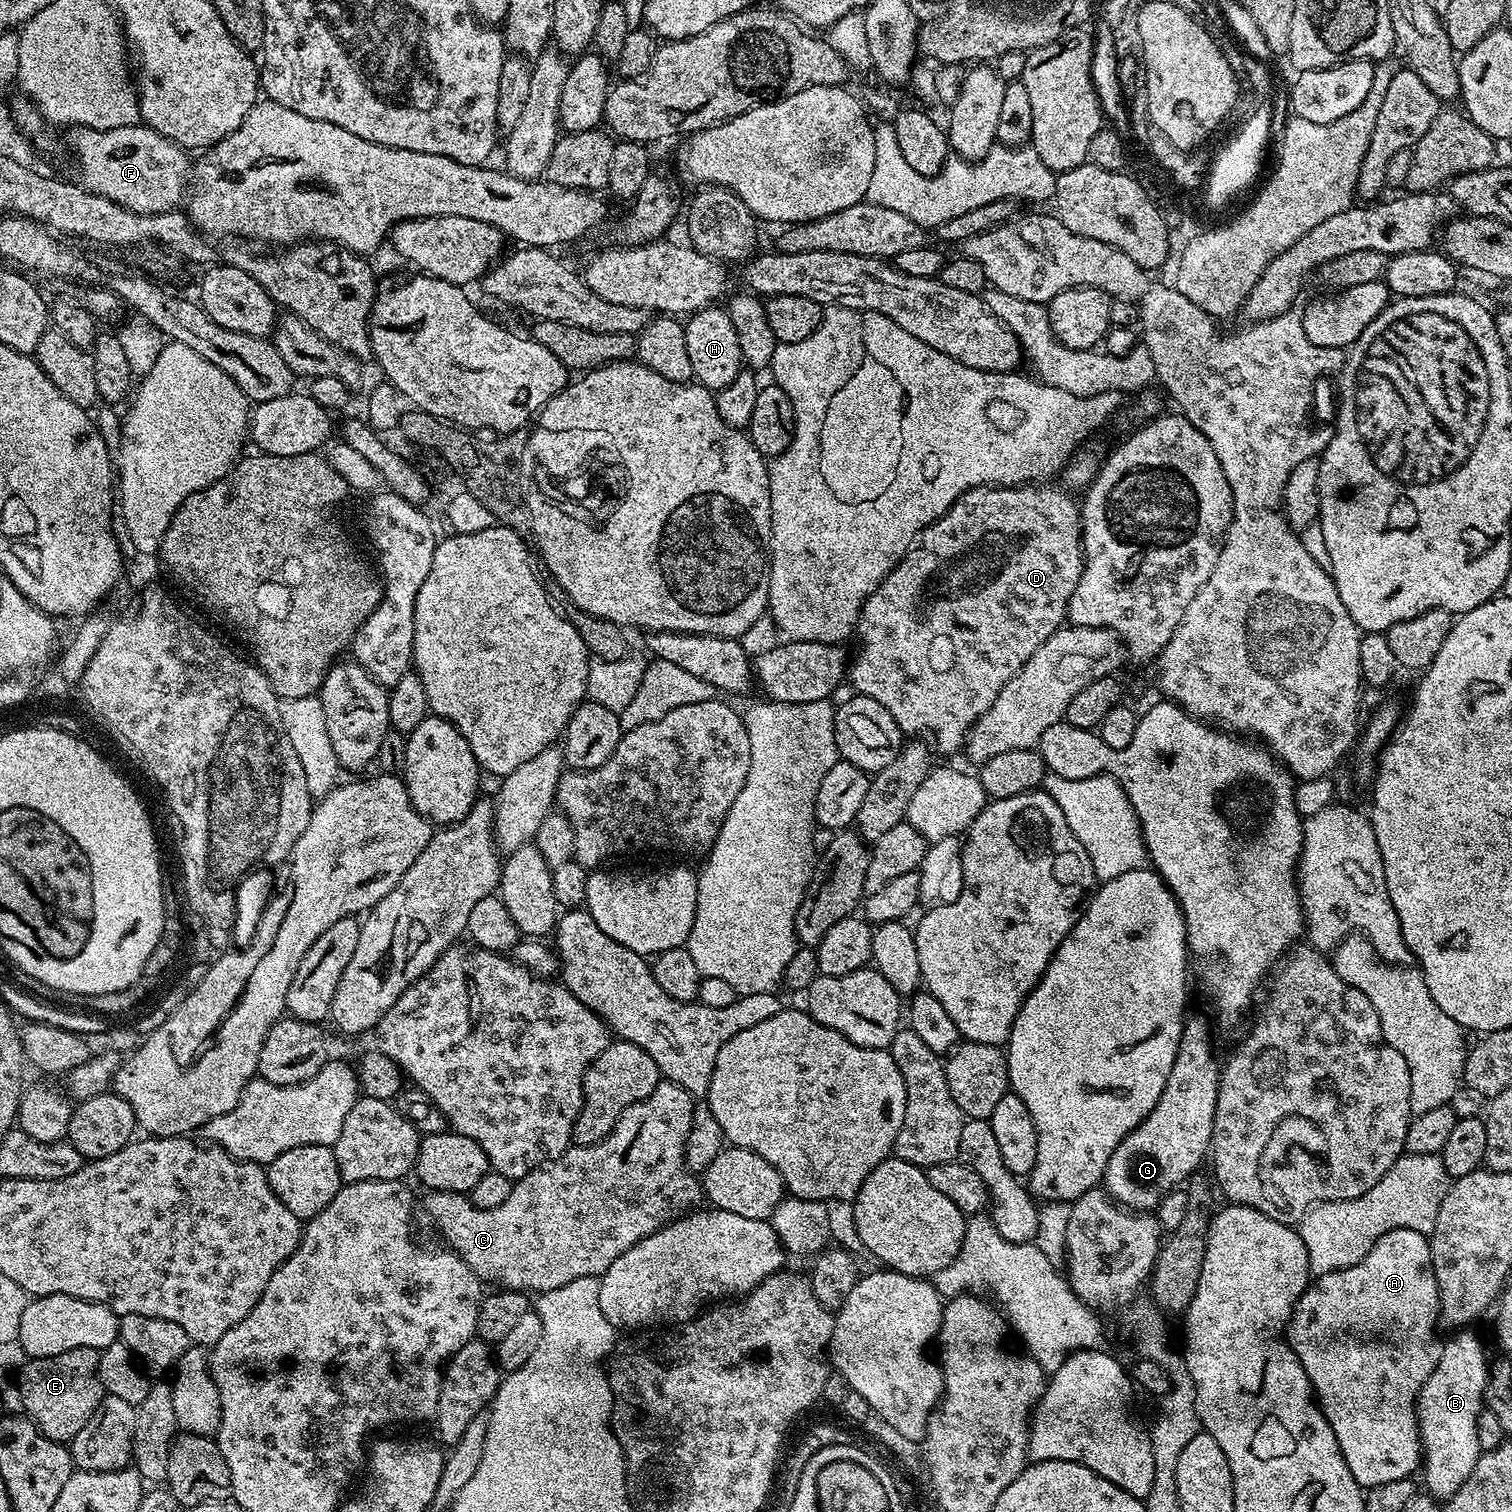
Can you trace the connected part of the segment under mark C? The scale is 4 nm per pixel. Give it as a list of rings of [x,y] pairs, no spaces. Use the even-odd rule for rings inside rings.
[[[661,1079],[650,1098],[634,1102],[618,1118],[614,1130],[597,1144],[570,1146],[559,1158],[513,1183],[510,1198],[494,1210],[478,1210],[462,1192],[429,1191],[424,1212],[444,1235],[443,1243],[474,1270],[485,1285],[500,1290],[539,1294],[558,1290],[574,1278],[601,1277],[626,1250],[691,1213],[702,1200],[702,1184],[684,1167],[684,1147],[692,1129],[694,1098],[682,1086]]]

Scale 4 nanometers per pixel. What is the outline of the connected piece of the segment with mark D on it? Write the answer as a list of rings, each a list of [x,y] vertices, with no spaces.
[[[1029,482],[1019,486],[987,484],[966,490],[966,494],[957,498],[954,506],[950,506],[942,518],[938,518],[920,533],[918,543],[909,548],[907,554],[896,563],[894,570],[890,570],[884,581],[865,598],[854,631],[856,636],[860,635],[860,649],[856,656],[854,652],[850,664],[850,683],[859,695],[874,698],[874,702],[886,706],[886,710],[890,710],[890,718],[898,722],[905,737],[933,736],[937,753],[956,752],[959,748],[961,751],[965,747],[968,731],[976,725],[978,718],[982,718],[982,714],[986,714],[986,710],[990,710],[990,706],[994,706],[994,698],[998,698],[1002,686],[1006,686],[1006,682],[1010,682],[1010,678],[1014,678],[1014,674],[1018,674],[1022,666],[1030,662],[1034,650],[1038,650],[1038,646],[1042,646],[1042,642],[1046,642],[1046,638],[1050,638],[1050,634],[1054,634],[1065,623],[1070,594],[1074,594],[1084,569],[1081,505],[1067,487],[1052,483],[1056,482]]]

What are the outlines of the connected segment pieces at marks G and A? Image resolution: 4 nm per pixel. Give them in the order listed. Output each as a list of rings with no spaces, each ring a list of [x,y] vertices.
[[[1189,1015],[1185,1019],[1178,1054],[1174,1058],[1174,1066],[1170,1066],[1170,1078],[1166,1078],[1166,1090],[1162,1090],[1158,1106],[1122,1140],[1110,1156],[1104,1171],[1103,1187],[1117,1204],[1134,1212],[1151,1213],[1160,1205],[1162,1198],[1166,1198],[1166,1194],[1179,1189],[1199,1169],[1196,1167],[1203,1160],[1205,1163],[1212,1147],[1214,1110],[1220,1089],[1221,1070],[1221,1065],[1218,1060],[1216,1064],[1216,1056],[1212,1053],[1211,1040],[1212,1032],[1208,1029],[1206,1017]]]
[[[1390,1230],[1390,1234],[1384,1234],[1382,1238],[1378,1238],[1374,1250],[1370,1250],[1370,1254],[1366,1254],[1366,1258],[1362,1258],[1362,1262],[1358,1262],[1346,1270],[1315,1277],[1294,1306],[1286,1329],[1288,1345],[1292,1347],[1292,1353],[1296,1355],[1298,1362],[1302,1362],[1302,1370],[1306,1370],[1306,1378],[1312,1383],[1312,1390],[1320,1409],[1324,1411],[1325,1418],[1334,1430],[1334,1438],[1338,1438],[1338,1446],[1346,1458],[1346,1466],[1350,1466],[1350,1474],[1354,1474],[1360,1487],[1365,1490],[1374,1486],[1382,1486],[1386,1482],[1407,1480],[1413,1475],[1412,1471],[1415,1468],[1417,1471],[1421,1467],[1422,1449],[1420,1447],[1420,1427],[1416,1421],[1416,1399],[1426,1378],[1430,1378],[1430,1374],[1434,1374],[1434,1366],[1438,1366],[1442,1347],[1442,1336],[1436,1333],[1439,1318],[1440,1295],[1438,1294],[1438,1282],[1434,1278],[1432,1246],[1429,1237],[1418,1230]]]

